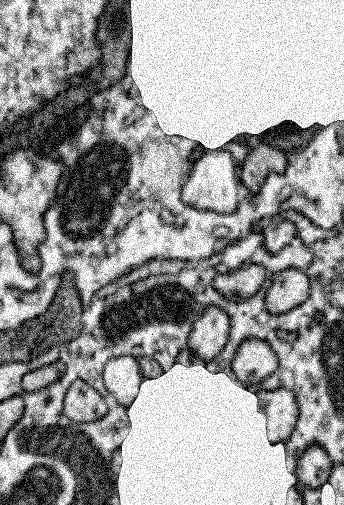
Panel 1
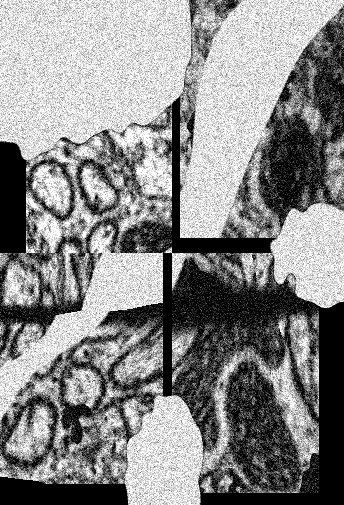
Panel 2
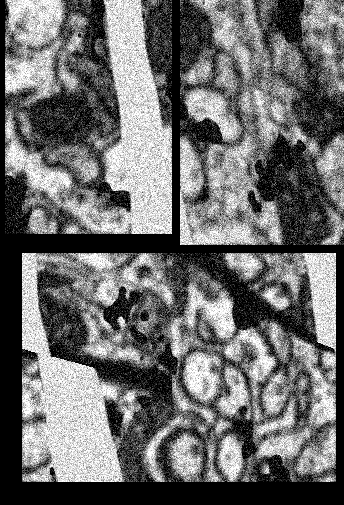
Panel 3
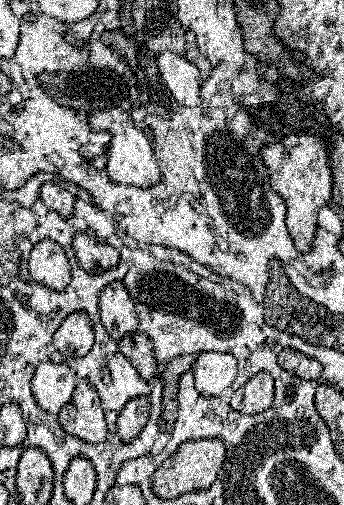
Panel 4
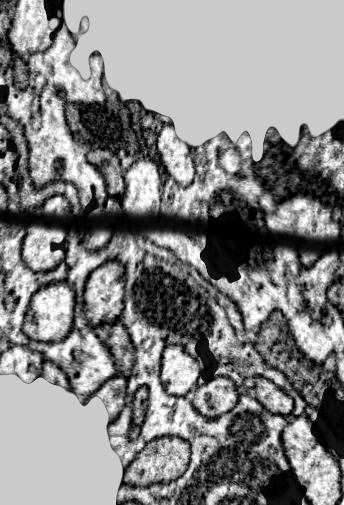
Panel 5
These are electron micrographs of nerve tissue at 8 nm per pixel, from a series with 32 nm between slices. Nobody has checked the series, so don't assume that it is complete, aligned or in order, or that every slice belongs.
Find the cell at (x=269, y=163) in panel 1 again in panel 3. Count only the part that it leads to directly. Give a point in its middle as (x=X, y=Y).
(x=76, y=157)

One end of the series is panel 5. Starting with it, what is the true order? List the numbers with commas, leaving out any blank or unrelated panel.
5, 3, 2, 4, 1

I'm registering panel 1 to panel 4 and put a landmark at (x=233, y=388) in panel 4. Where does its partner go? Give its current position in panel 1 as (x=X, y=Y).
(x=105, y=393)

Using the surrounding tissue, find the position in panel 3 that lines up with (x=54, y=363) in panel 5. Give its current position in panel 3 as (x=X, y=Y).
(x=232, y=359)

